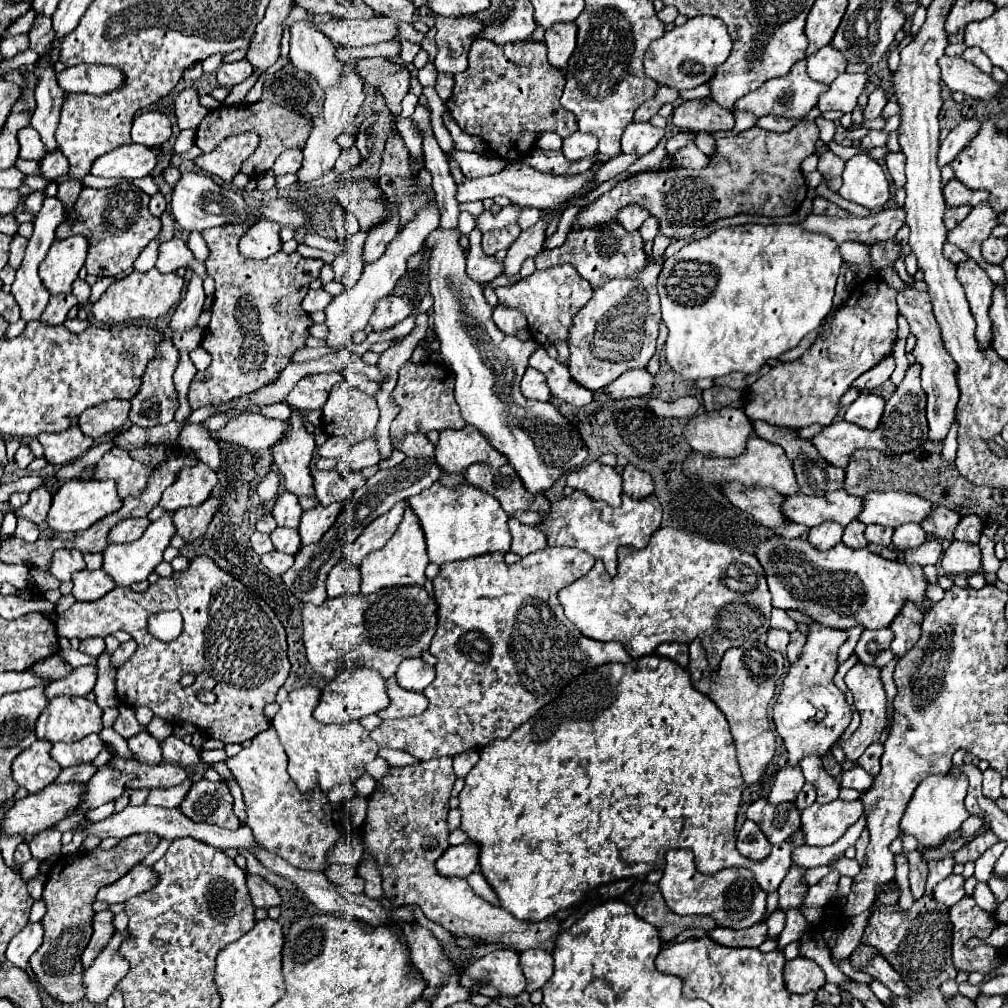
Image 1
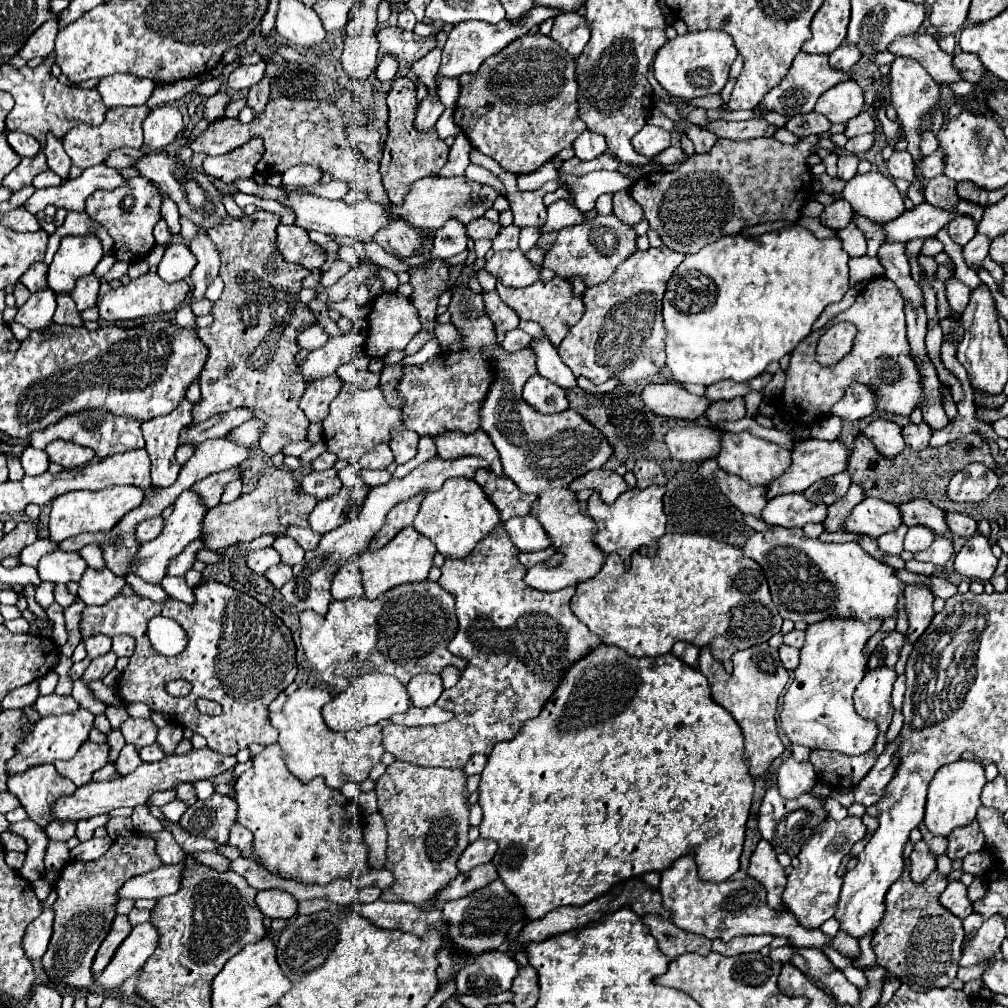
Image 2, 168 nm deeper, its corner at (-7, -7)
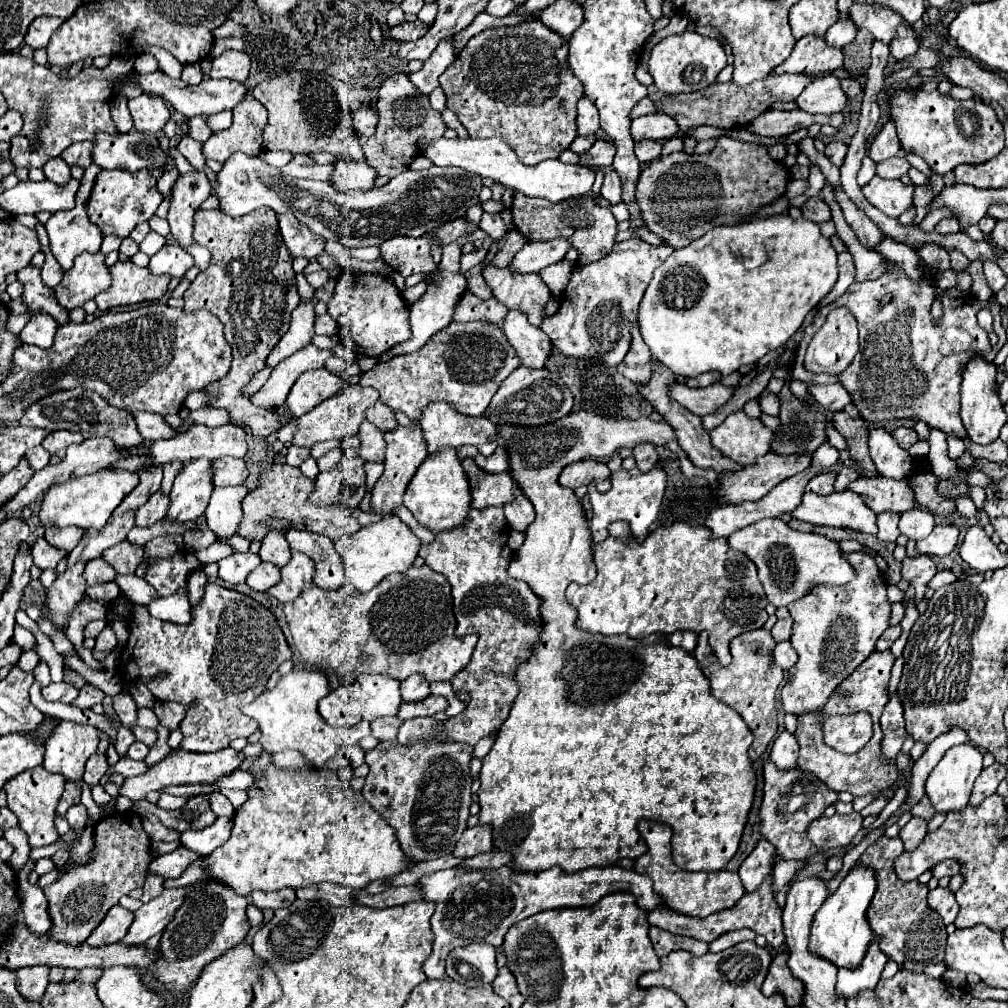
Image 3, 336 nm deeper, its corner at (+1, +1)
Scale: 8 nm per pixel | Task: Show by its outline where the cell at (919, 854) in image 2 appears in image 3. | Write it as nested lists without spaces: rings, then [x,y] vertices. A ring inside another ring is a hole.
[[[911,818],[903,828],[901,828],[901,834],[899,838],[903,840],[905,844],[905,850],[913,850],[917,848],[917,844],[921,844],[921,840],[925,838],[927,834],[927,822],[923,818]]]

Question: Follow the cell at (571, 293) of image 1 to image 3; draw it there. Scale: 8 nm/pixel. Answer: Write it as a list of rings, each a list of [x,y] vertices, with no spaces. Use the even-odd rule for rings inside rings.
[[[485,266],[483,278],[491,286],[493,298],[497,298],[507,308],[521,310],[529,324],[541,326],[545,320],[543,306],[547,304],[551,292],[539,274],[519,274],[513,268],[495,268]]]

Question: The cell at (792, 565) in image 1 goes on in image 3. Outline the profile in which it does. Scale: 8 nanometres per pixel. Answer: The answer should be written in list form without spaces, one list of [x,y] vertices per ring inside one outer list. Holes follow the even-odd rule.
[[[765,518],[759,524],[741,528],[733,532],[727,540],[733,550],[747,554],[755,562],[759,570],[759,580],[765,588],[765,596],[777,608],[799,600],[801,596],[805,596],[805,592],[809,592],[813,584],[845,584],[855,576],[849,562],[843,560],[837,542],[821,534],[803,534],[791,530],[779,518]]]

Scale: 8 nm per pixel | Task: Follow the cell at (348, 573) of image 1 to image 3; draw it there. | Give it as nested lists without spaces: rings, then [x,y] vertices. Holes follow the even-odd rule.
[[[291,530],[285,534],[291,550],[299,550],[307,554],[315,562],[315,572],[313,572],[313,584],[317,588],[325,590],[337,590],[347,582],[345,570],[341,568],[341,558],[335,550],[335,542],[317,536],[311,532],[297,532]]]

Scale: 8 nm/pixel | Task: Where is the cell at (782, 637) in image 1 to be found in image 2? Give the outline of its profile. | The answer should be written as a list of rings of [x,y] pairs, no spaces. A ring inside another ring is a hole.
[[[781,646],[779,648],[779,658],[781,658],[781,662],[783,662],[783,666],[787,668],[787,670],[795,670],[797,668],[797,664],[799,664],[799,650],[797,648],[793,648],[793,646]]]

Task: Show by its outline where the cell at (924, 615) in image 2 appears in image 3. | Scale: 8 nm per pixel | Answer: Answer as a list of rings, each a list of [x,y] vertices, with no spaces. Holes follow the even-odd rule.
[[[921,554],[921,556],[915,556],[915,558],[905,558],[903,560],[903,570],[901,570],[901,576],[905,580],[911,582],[911,586],[915,588],[915,602],[923,600],[923,594],[927,590],[927,582],[935,576],[937,572],[937,564],[933,558]]]

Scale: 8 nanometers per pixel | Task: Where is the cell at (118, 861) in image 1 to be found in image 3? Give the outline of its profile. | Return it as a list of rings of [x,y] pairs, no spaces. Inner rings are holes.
[[[117,812],[101,818],[95,826],[95,852],[91,862],[71,868],[57,882],[43,888],[53,920],[49,936],[55,940],[73,940],[73,944],[77,944],[77,940],[87,940],[121,896],[129,894],[137,886],[143,888],[145,872],[151,862],[149,846],[149,836],[143,830],[141,816],[137,812]]]

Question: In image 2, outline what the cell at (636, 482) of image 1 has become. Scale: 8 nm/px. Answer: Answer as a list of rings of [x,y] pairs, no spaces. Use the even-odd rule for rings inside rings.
[[[637,460],[633,474],[637,476],[637,488],[663,486],[667,482],[661,466],[657,466],[653,460]]]

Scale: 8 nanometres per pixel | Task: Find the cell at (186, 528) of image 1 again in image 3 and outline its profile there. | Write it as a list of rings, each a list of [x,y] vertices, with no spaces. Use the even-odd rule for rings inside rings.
[[[273,464],[261,474],[261,486],[251,490],[245,496],[243,504],[243,522],[239,528],[239,534],[245,538],[251,538],[251,542],[261,542],[263,536],[269,532],[267,520],[285,520],[289,522],[287,528],[293,530],[307,530],[313,534],[323,534],[329,536],[331,540],[343,538],[347,534],[355,534],[361,526],[359,522],[351,516],[351,510],[341,504],[331,504],[331,506],[317,506],[309,500],[311,492],[315,488],[315,482],[301,476],[299,468],[293,468],[289,464]]]

